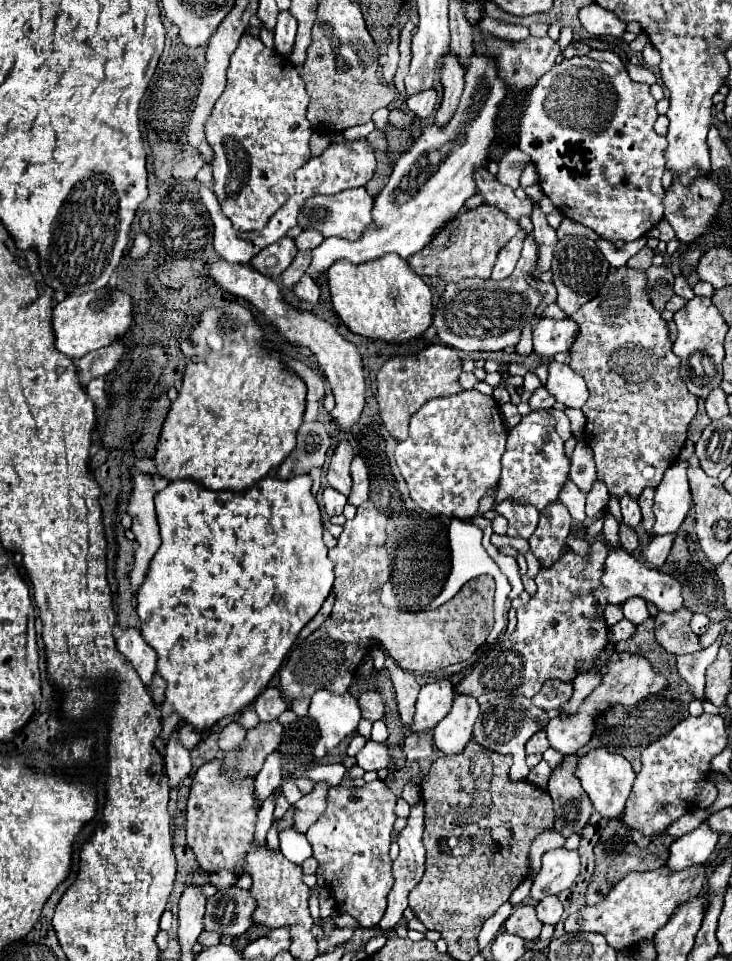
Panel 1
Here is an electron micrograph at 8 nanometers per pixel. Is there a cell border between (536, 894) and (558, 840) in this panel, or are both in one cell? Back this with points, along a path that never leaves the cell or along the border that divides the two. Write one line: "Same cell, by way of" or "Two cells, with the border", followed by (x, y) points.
Two cells, with the border (532, 878), (540, 870), (544, 853), (564, 846)

